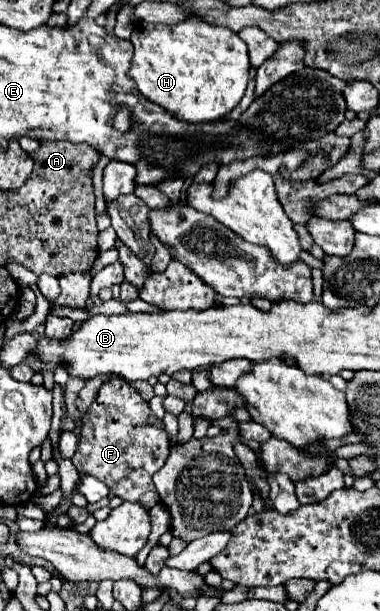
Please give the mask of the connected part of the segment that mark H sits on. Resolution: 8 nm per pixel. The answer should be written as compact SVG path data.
M187 17L173 25L137 23L131 33L135 55L129 77L149 101L161 105L187 123L217 121L243 99L249 81L249 51L239 35L227 27L213 27L201 19Z

